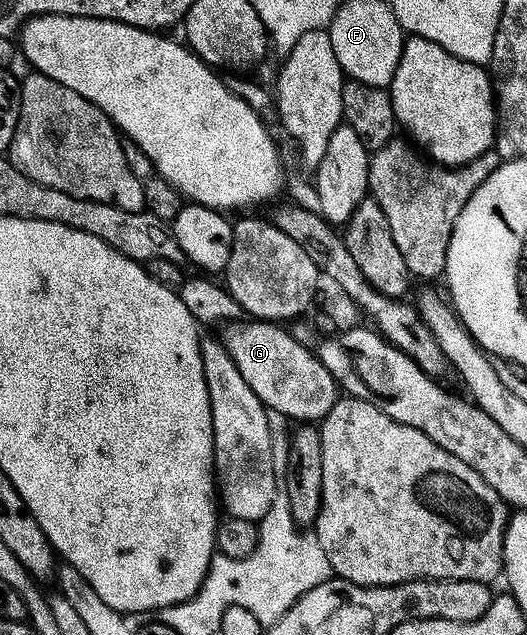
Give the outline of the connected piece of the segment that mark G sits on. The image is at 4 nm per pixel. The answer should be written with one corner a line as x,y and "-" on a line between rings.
237,319
234,321
225,322
223,324
222,334
220,334
220,340
227,351
230,352
230,357
234,359
235,366
238,367
238,371
242,374
242,379
249,384
250,389
254,391
260,402
262,402
266,409
270,410
273,414
280,414
288,419
296,420
296,423
318,423
324,419
324,417
333,409
333,405
340,398
340,388
333,376
330,375
330,371
326,370
325,365
317,359
315,352
309,347
302,344
291,332
281,324
272,321
262,321
259,319

